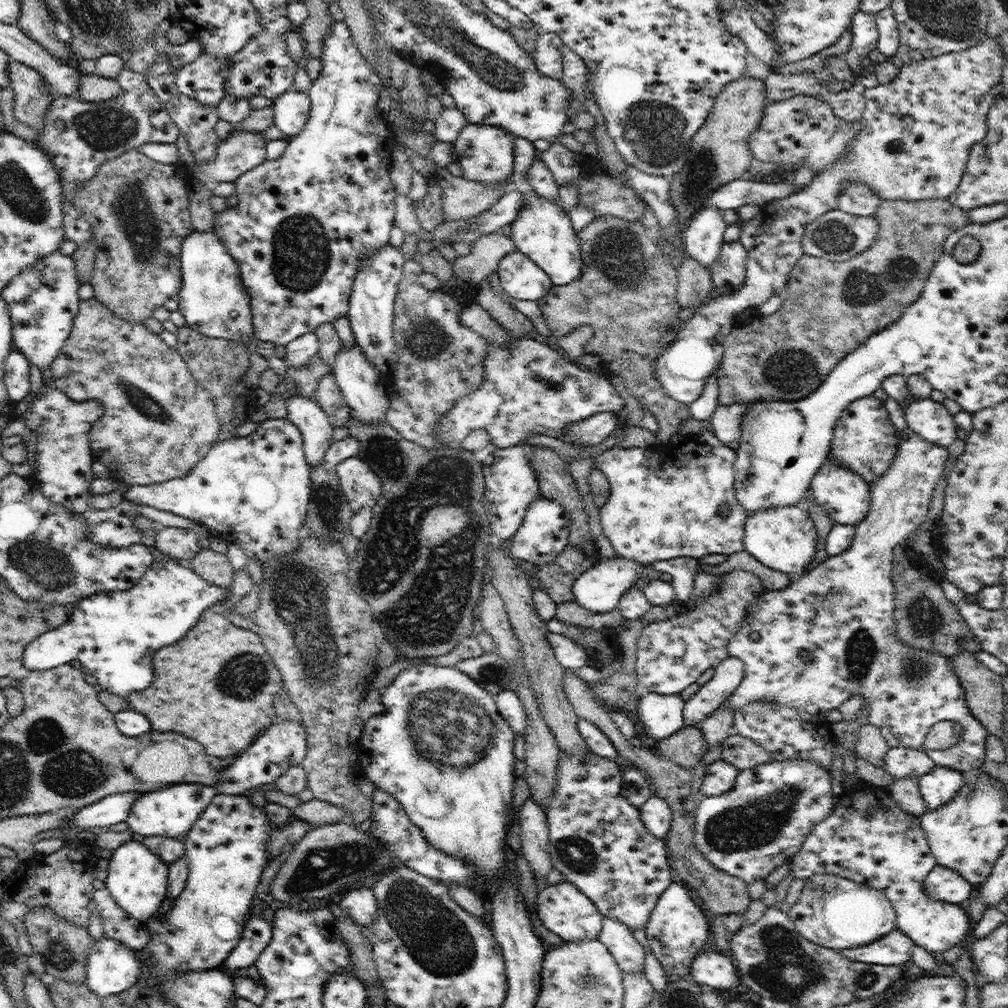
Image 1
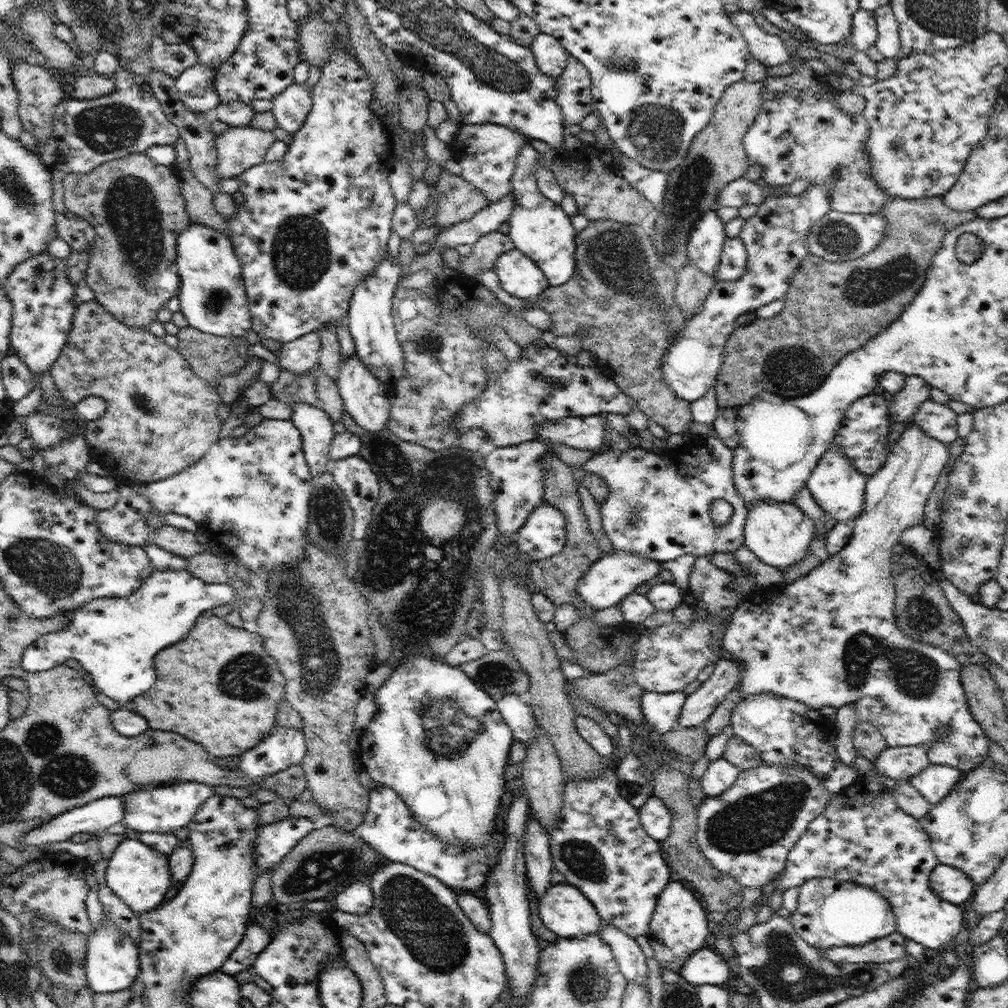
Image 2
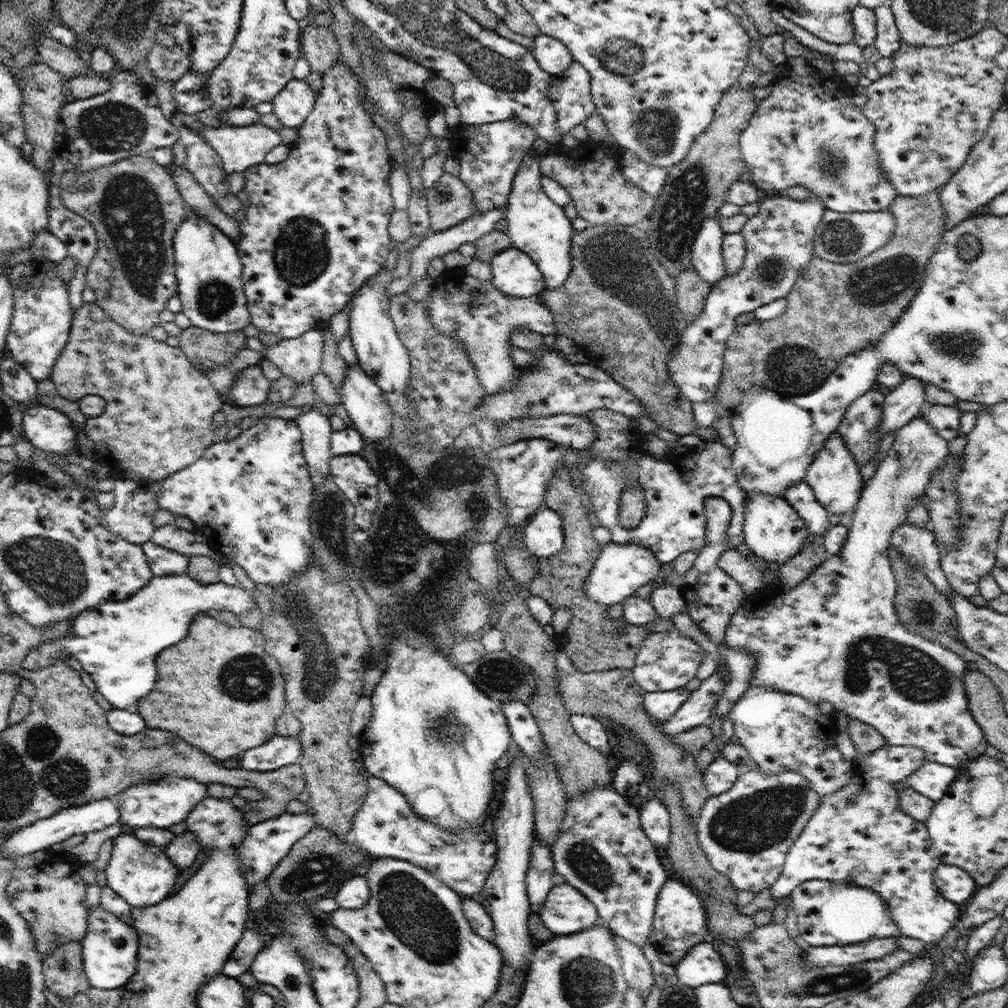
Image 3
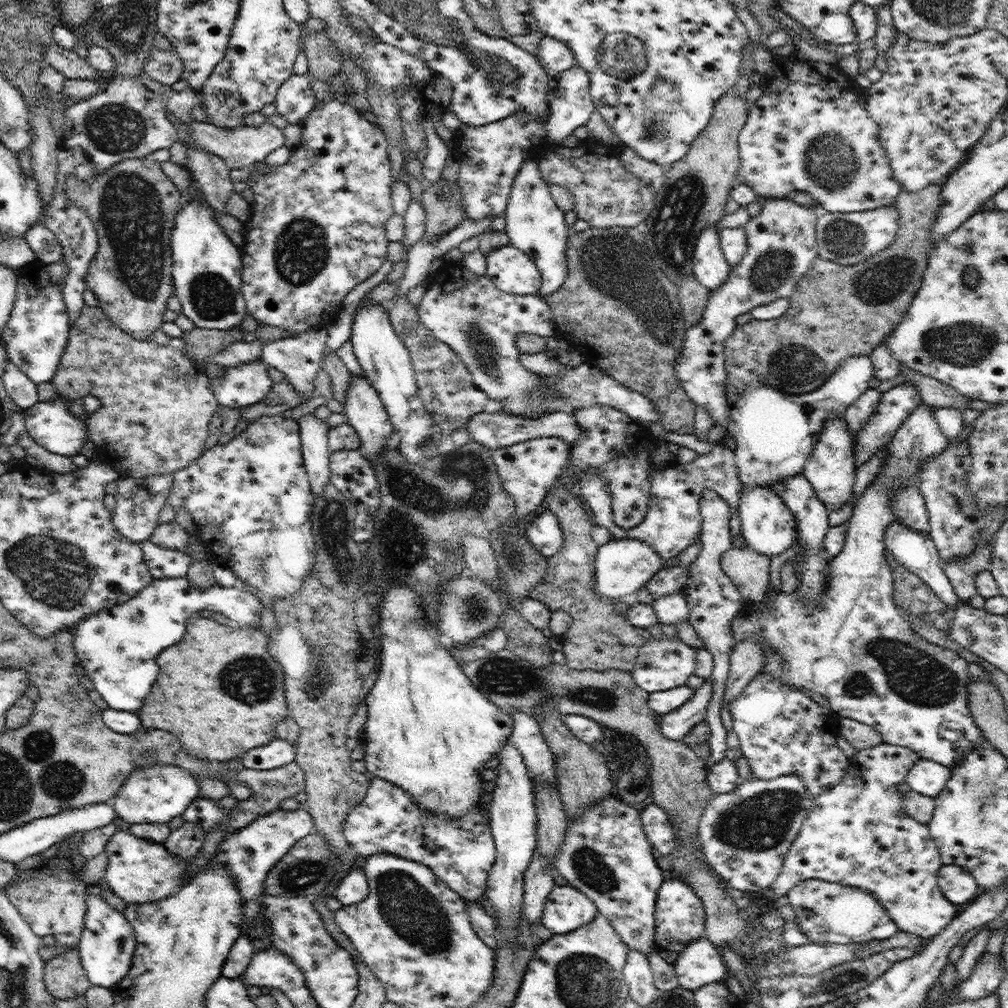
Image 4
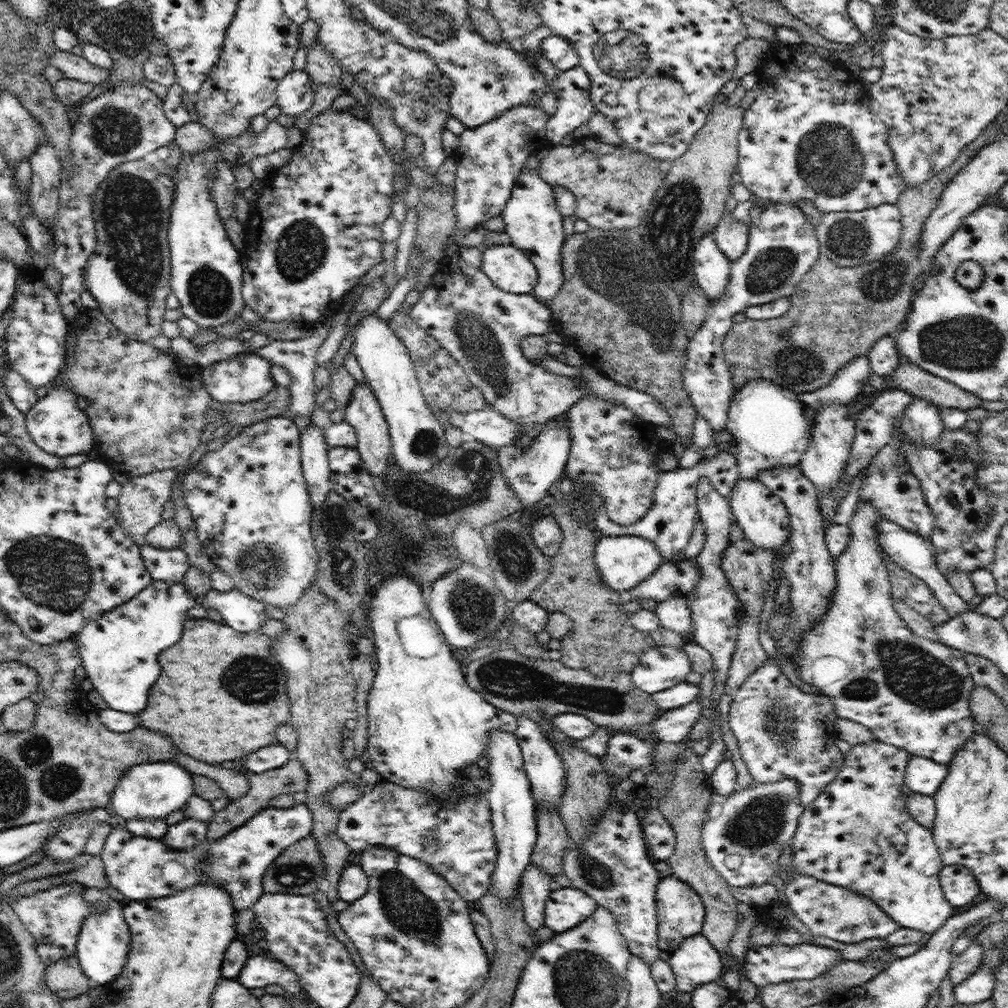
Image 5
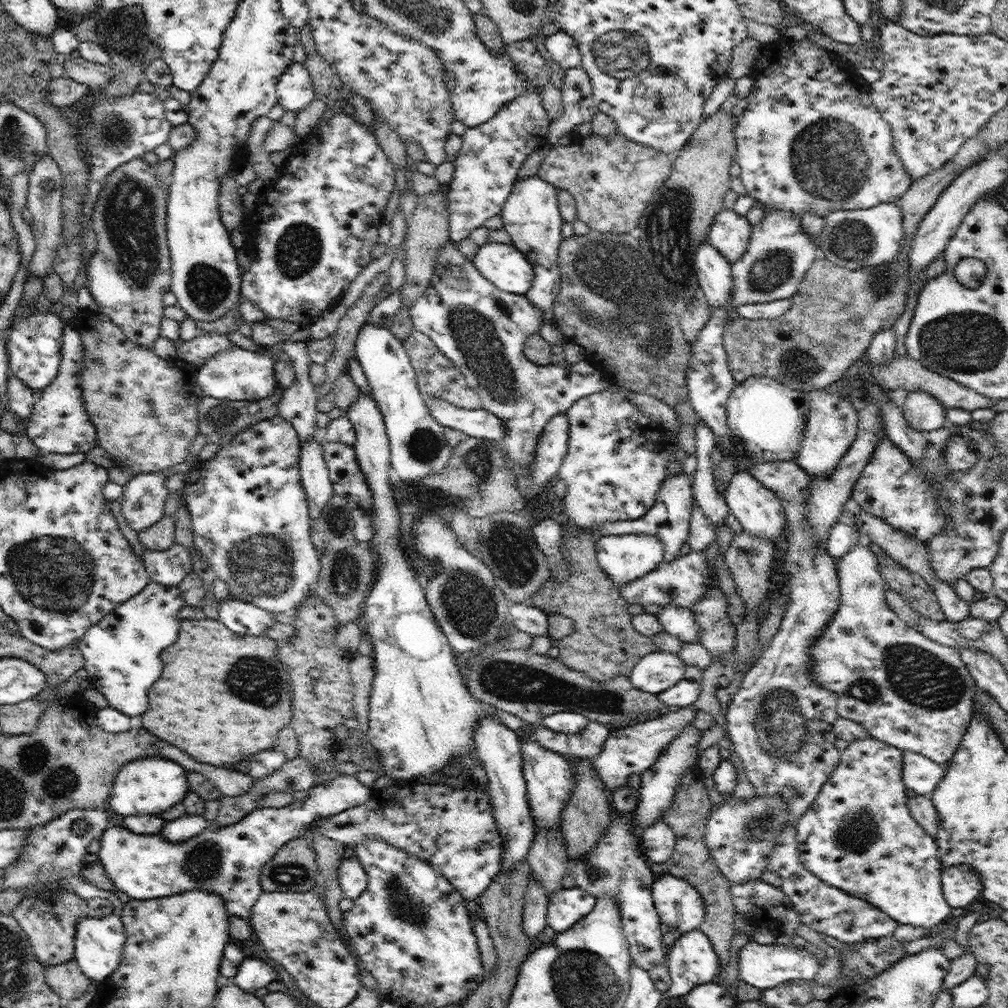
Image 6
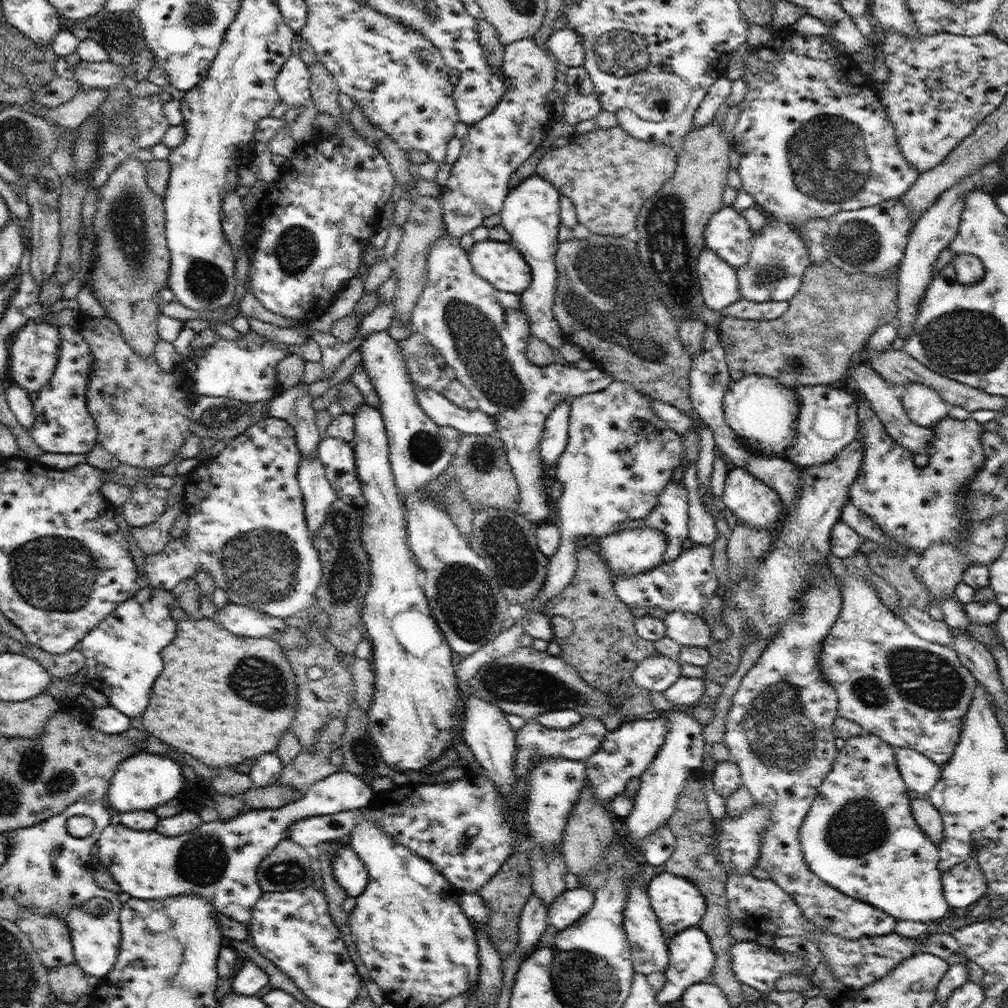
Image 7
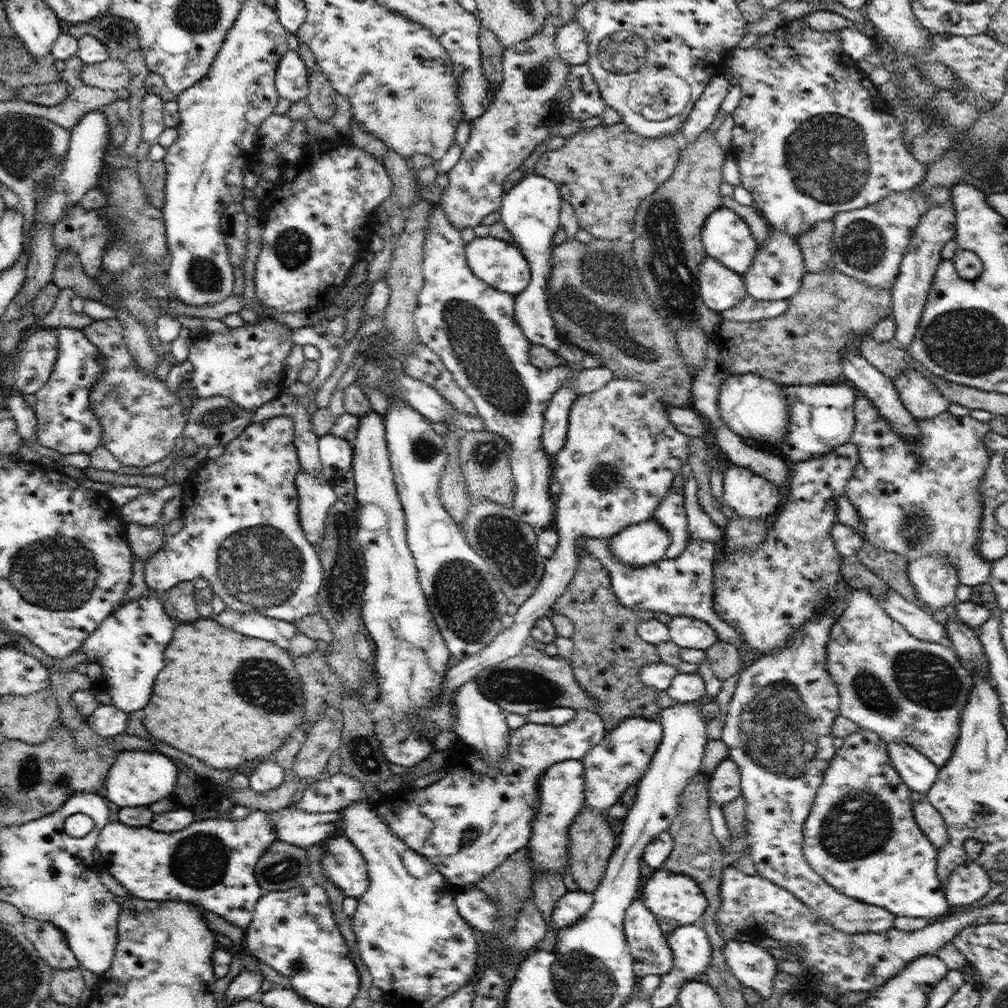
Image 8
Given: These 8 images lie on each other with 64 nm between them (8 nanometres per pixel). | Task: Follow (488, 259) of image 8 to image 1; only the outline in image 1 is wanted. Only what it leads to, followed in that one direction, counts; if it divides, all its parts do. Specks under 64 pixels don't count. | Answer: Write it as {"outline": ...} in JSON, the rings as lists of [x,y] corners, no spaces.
{"outline":[[[516,250],[507,254],[497,268],[500,286],[512,299],[538,301],[544,298],[548,291],[552,289],[552,279],[537,265],[530,260],[525,254]]]}

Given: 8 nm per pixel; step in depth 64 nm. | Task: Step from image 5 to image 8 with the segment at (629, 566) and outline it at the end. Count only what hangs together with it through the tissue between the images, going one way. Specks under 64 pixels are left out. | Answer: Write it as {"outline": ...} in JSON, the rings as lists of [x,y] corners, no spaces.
{"outline":[[[653,518],[631,523],[609,539],[613,556],[632,568],[665,558],[670,543],[668,531]]]}

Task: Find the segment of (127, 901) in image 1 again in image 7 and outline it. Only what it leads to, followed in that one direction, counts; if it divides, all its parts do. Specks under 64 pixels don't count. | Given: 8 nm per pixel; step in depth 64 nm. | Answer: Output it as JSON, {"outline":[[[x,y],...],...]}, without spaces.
{"outline":[[[347,771],[328,776],[305,789],[302,799],[293,801],[282,808],[250,809],[228,821],[204,823],[188,833],[168,837],[156,830],[132,830],[122,823],[110,823],[96,840],[99,863],[102,864],[119,884],[121,892],[142,900],[162,900],[182,895],[200,895],[210,899],[218,914],[230,916],[236,922],[249,925],[253,907],[262,896],[263,890],[257,879],[258,865],[276,849],[276,845],[286,840],[291,826],[302,819],[340,813],[346,810],[364,809],[377,795],[365,780]]]}

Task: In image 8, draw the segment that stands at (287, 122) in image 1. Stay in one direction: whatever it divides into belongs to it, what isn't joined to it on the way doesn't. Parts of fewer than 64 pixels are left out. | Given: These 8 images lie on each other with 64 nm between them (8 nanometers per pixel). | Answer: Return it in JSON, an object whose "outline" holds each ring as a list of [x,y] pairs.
{"outline":[[[290,48],[278,63],[275,74],[275,87],[279,97],[290,103],[306,100],[309,96],[310,71],[304,59]]]}

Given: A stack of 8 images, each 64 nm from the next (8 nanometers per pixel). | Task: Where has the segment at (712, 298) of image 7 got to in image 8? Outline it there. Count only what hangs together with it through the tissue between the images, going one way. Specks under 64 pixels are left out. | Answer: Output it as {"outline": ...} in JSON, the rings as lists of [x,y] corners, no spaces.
{"outline":[[[708,255],[699,266],[698,284],[705,306],[719,314],[740,305],[748,296],[743,276]]]}

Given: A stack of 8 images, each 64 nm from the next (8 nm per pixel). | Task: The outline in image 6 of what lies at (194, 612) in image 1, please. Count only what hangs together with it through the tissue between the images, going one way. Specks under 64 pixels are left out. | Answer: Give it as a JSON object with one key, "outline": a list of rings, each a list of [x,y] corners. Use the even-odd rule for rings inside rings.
{"outline":[[[149,581],[142,592],[119,604],[90,626],[76,645],[84,657],[88,680],[108,701],[109,707],[131,716],[140,716],[148,708],[148,690],[162,672],[160,652],[178,638],[182,619],[178,614],[187,606],[178,587]],[[232,595],[223,598],[217,609],[218,621],[236,634],[262,635],[276,622],[271,612]]]}

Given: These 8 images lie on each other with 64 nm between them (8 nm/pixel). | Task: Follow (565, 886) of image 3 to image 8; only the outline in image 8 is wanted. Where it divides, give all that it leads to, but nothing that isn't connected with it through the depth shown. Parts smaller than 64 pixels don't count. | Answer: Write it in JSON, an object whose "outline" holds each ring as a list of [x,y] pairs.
{"outline":[[[579,889],[568,891],[554,906],[552,923],[558,930],[574,925],[592,909],[592,906],[592,894]]]}

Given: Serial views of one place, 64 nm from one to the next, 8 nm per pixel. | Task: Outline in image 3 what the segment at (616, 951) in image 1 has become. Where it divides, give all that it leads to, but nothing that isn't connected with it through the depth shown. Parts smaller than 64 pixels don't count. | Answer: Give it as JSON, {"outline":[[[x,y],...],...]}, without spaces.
{"outline":[[[614,935],[613,939],[617,942],[621,969],[628,988],[636,989],[646,999],[655,982],[650,962],[638,945],[618,935]]]}

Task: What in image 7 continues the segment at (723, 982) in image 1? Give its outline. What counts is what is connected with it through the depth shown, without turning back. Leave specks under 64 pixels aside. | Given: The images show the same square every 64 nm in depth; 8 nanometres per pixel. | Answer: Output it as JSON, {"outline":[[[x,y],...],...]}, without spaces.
{"outline":[[[700,926],[680,930],[674,938],[668,939],[667,945],[669,946],[669,965],[665,970],[667,979],[664,988],[657,991],[657,1003],[660,1005],[680,999],[689,986],[707,981],[716,960],[710,939]]]}

